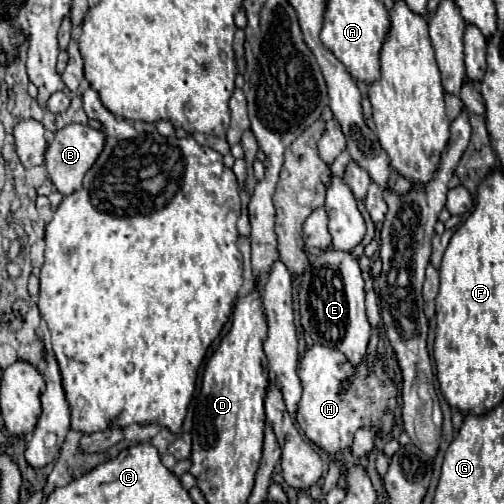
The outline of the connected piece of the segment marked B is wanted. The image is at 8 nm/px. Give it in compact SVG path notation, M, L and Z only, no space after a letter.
M70 124L68 128L60 130L54 134L52 144L46 150L46 168L48 168L48 178L54 182L56 190L64 196L76 192L82 188L82 178L90 170L90 166L96 162L104 148L104 132L94 130L84 124Z

